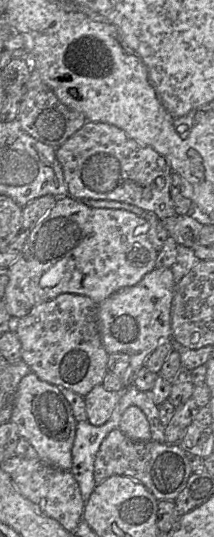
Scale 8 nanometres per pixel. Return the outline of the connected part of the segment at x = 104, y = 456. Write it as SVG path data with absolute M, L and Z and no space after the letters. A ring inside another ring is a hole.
M120 429L112 430L100 445L94 464L96 485L114 475L128 476L142 483L158 501L174 501L192 474L190 455L177 443L134 441Z

